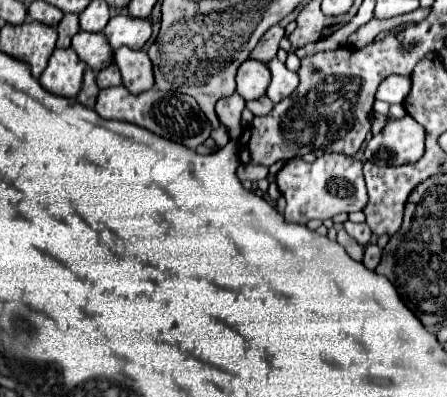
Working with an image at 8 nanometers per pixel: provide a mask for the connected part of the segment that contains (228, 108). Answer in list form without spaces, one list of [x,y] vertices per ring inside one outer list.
[[[233,93],[229,97],[221,97],[215,105],[217,117],[229,129],[231,139],[239,137],[239,133],[241,133],[241,111],[243,111],[243,107],[245,107],[245,99],[241,99],[241,95],[237,95],[237,93]]]

